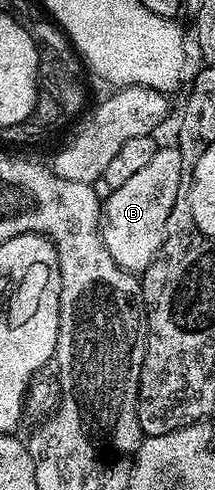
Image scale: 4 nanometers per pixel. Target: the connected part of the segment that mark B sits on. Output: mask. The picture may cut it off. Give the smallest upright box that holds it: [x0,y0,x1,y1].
[102,147,186,274]

